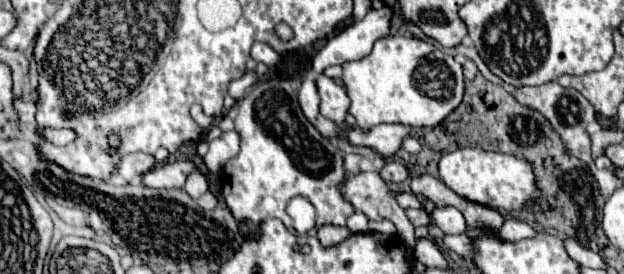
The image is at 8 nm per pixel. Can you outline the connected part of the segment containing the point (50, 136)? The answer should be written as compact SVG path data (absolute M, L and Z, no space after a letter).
M42 129L42 137L54 145L68 145L76 139L76 131L72 129Z

